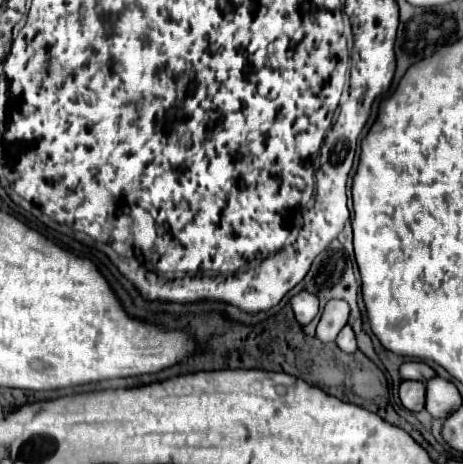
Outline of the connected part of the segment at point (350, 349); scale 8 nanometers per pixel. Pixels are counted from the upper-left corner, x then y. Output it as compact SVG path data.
M344 325L344 329L336 337L336 343L346 353L354 353L356 351L356 337L354 337L354 331L352 331L350 325Z

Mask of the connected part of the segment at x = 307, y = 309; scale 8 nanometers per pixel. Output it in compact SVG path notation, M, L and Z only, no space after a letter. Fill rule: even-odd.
M300 291L298 295L292 297L292 309L294 309L296 321L300 325L308 325L316 317L318 307L320 307L320 301L318 301L318 297L314 297L314 293Z

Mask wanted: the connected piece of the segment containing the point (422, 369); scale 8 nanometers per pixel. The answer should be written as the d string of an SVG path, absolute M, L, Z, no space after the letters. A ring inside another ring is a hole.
M406 361L400 367L400 375L402 379L418 379L418 381L428 381L432 377L436 377L436 371L426 365L424 361Z

